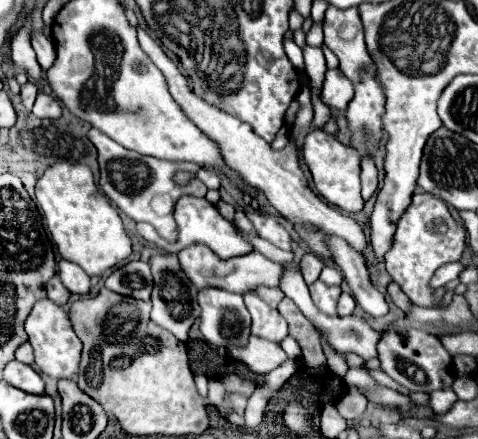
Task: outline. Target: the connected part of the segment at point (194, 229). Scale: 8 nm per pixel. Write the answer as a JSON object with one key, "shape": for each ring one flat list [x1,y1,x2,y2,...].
{"shape":[[182,196,178,202,176,202,176,210,174,210,174,216,176,216,176,224,178,224,178,242,176,244,170,244,166,240,162,240,154,230,150,230,148,224,136,224,136,230,138,234,148,240,148,242,154,242,158,248,162,248,164,252,180,252,192,244,204,244,208,246,214,254,218,254,220,258,236,258,236,256,244,256,246,252,252,252,254,246,238,234,236,226,232,222,228,222,220,212,218,208,208,202,206,198,196,198,196,196]]}

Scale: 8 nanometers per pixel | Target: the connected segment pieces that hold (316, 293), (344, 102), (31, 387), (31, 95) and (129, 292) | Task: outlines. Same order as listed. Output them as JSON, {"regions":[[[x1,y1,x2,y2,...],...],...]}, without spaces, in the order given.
{"regions":[[[316,280,312,286,310,286,310,294,312,294,312,300,316,304,316,308,324,314,330,314,330,316,338,316,336,312,336,300,340,298,340,288,338,286,328,286,320,280]],[[340,68,328,70,324,86,322,86,322,102,330,108,344,110,348,106,348,102,352,100,352,96,354,96,354,86,340,72]],[[12,360,6,368,4,368,4,380,24,392,30,394,44,394,44,382,40,378,40,374,32,368,26,366,18,360]],[[26,82,22,88,20,88,20,98,22,98,22,104,26,110,32,108,34,100,36,100,36,94,38,94,38,88,32,84,32,82]],[[130,262,114,270,106,278,106,286,124,296,148,298,152,294,152,272,146,262]]]}

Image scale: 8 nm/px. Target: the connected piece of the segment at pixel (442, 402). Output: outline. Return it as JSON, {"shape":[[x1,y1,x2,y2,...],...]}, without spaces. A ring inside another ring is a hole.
{"shape":[[438,390,438,392,432,392,430,394,430,408,436,412,436,414,444,414,444,412,450,412,452,410,452,404,458,400,458,396,452,392,452,390]]}

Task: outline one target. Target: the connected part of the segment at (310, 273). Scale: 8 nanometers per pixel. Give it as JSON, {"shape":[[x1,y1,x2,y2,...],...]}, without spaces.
{"shape":[[312,252,304,254,304,258,300,262,300,270,302,270,302,276,304,276,306,284,312,284,320,276,322,268,324,268,324,262,316,254,312,254]]}

